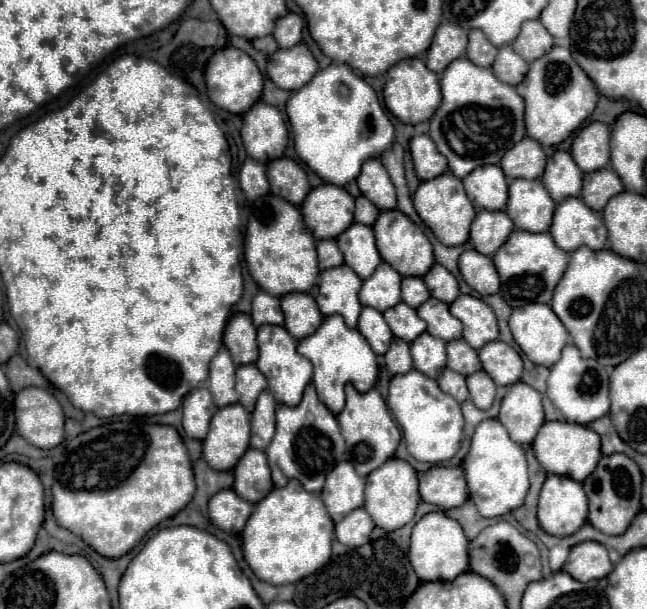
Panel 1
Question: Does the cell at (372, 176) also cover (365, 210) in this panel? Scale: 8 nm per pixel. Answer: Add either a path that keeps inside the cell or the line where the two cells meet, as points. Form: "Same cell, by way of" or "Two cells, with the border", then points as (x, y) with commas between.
Two cells, with the border (362, 195), (368, 198), (368, 200), (371, 200), (381, 211)

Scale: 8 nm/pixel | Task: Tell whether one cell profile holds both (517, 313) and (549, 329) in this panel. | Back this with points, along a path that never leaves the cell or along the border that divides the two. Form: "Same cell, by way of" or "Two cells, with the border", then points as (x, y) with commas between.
Same cell, by way of (532, 320), (548, 330)

